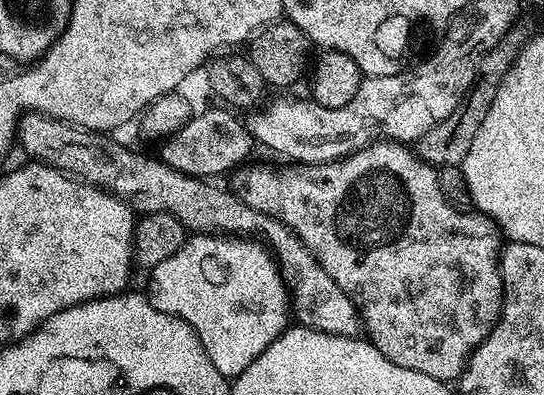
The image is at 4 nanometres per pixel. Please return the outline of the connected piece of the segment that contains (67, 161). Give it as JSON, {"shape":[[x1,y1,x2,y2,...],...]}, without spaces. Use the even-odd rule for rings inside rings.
{"shape":[[29,113,24,121,18,126,18,146,29,154,27,157,31,161,61,170,77,182,107,190,141,215,174,216,188,232,263,236,278,255,282,273,292,295,290,308,299,325,347,338,353,337,361,329,362,323,355,304,338,288,338,284,334,284,334,280,330,280,330,276,320,267,316,257,300,243,300,237,278,220,262,212,254,212,254,208,242,204,242,200,237,198,231,189,224,187,223,190,220,186,211,186,211,181,178,172,161,162,159,157,152,155,151,158,148,154,139,154,138,151,115,142,112,139,115,137,104,132,86,130,72,125,71,122,47,118,42,114]]}

